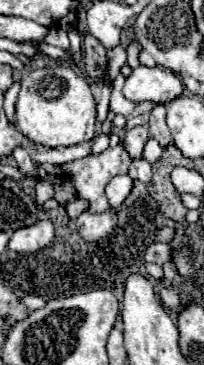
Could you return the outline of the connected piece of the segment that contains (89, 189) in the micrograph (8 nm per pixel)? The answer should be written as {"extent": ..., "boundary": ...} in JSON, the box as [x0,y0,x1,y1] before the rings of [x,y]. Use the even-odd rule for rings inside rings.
{"extent":[64,145,130,213],"boundary":[[[122,145],[108,147],[102,155],[90,155],[72,163],[64,165],[66,177],[78,191],[80,199],[90,203],[88,211],[100,213],[108,211],[110,205],[104,195],[106,183],[120,173],[126,173],[130,167],[130,155],[124,151]]]}

